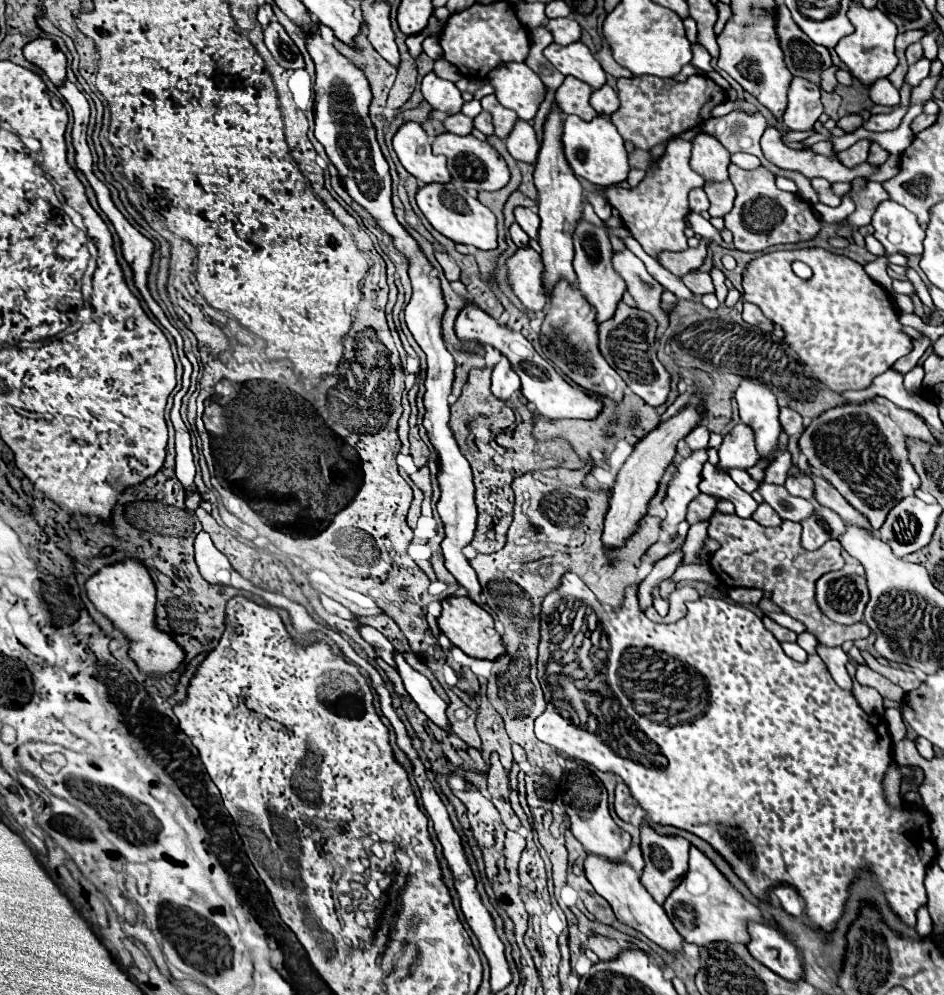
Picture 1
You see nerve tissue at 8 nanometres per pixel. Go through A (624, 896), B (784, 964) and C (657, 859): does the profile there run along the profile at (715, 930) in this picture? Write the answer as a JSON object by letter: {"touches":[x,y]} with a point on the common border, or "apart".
{"A":{"touches":[673,924]},"B":{"touches":[747,930]},"C":{"touches":[683,876]}}

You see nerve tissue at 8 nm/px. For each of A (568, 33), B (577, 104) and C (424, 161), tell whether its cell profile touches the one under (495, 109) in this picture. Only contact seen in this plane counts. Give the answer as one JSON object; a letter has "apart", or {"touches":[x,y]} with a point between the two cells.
{"A":"apart","B":"apart","C":"apart"}

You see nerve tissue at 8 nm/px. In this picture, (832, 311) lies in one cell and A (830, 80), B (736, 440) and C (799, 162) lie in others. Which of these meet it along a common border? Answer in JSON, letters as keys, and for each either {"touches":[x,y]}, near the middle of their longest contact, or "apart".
{"A":"apart","B":"apart","C":"apart"}

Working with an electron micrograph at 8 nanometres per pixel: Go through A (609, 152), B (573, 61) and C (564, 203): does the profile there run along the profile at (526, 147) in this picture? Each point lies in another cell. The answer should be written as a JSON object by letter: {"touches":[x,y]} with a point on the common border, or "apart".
{"A":"apart","B":"apart","C":{"touches":[538,151]}}

